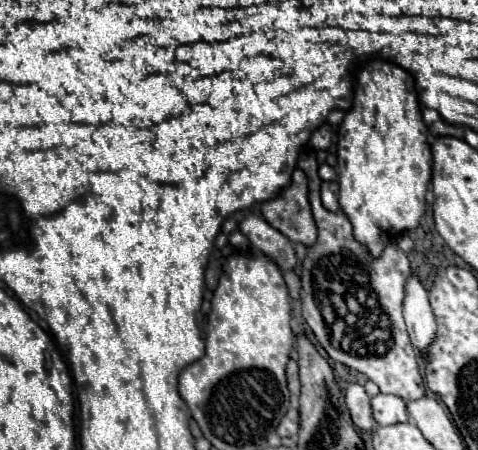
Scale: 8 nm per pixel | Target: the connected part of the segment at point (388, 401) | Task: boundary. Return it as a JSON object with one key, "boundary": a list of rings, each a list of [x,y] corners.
{"boundary":[[[378,394],[378,396],[374,396],[372,398],[372,410],[374,410],[374,420],[380,426],[410,420],[406,400],[400,398],[400,396],[394,396],[394,394]]]}

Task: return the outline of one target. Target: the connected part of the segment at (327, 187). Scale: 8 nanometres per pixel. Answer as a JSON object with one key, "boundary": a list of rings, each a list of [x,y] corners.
{"boundary":[[[322,182],[322,204],[332,212],[340,212],[338,182]]]}

